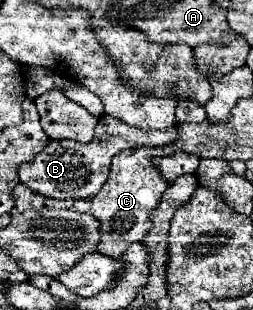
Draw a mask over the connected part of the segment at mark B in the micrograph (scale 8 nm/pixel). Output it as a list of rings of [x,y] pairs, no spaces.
[[[102,116],[90,142],[82,144],[74,140],[50,140],[32,162],[26,162],[18,168],[18,178],[22,184],[50,198],[90,198],[104,186],[110,172],[110,160],[116,152],[138,146],[164,146],[172,144],[172,140],[176,140],[176,128],[170,128],[170,132],[140,132],[140,128],[132,128],[118,118]]]

